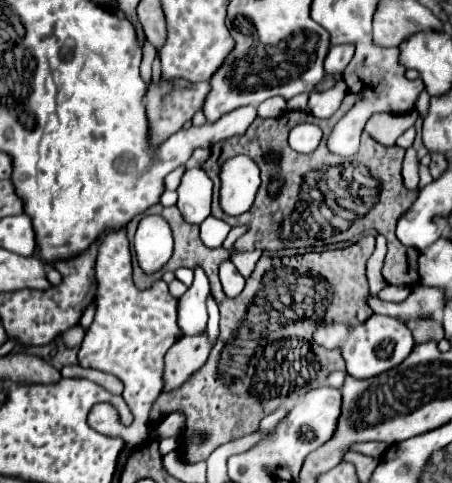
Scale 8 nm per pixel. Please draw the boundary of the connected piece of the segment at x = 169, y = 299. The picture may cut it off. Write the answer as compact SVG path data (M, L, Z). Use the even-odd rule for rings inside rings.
M117 228L105 234L97 256L97 312L79 348L79 364L83 368L97 368L117 376L123 384L123 398L129 404L135 420L129 428L119 432L101 432L121 436L125 444L139 446L147 434L149 412L161 394L163 386L163 356L181 338L177 326L177 300L169 294L163 280L153 282L151 288L139 290L131 280L131 250L127 228ZM159 364L159 368L155 368Z

